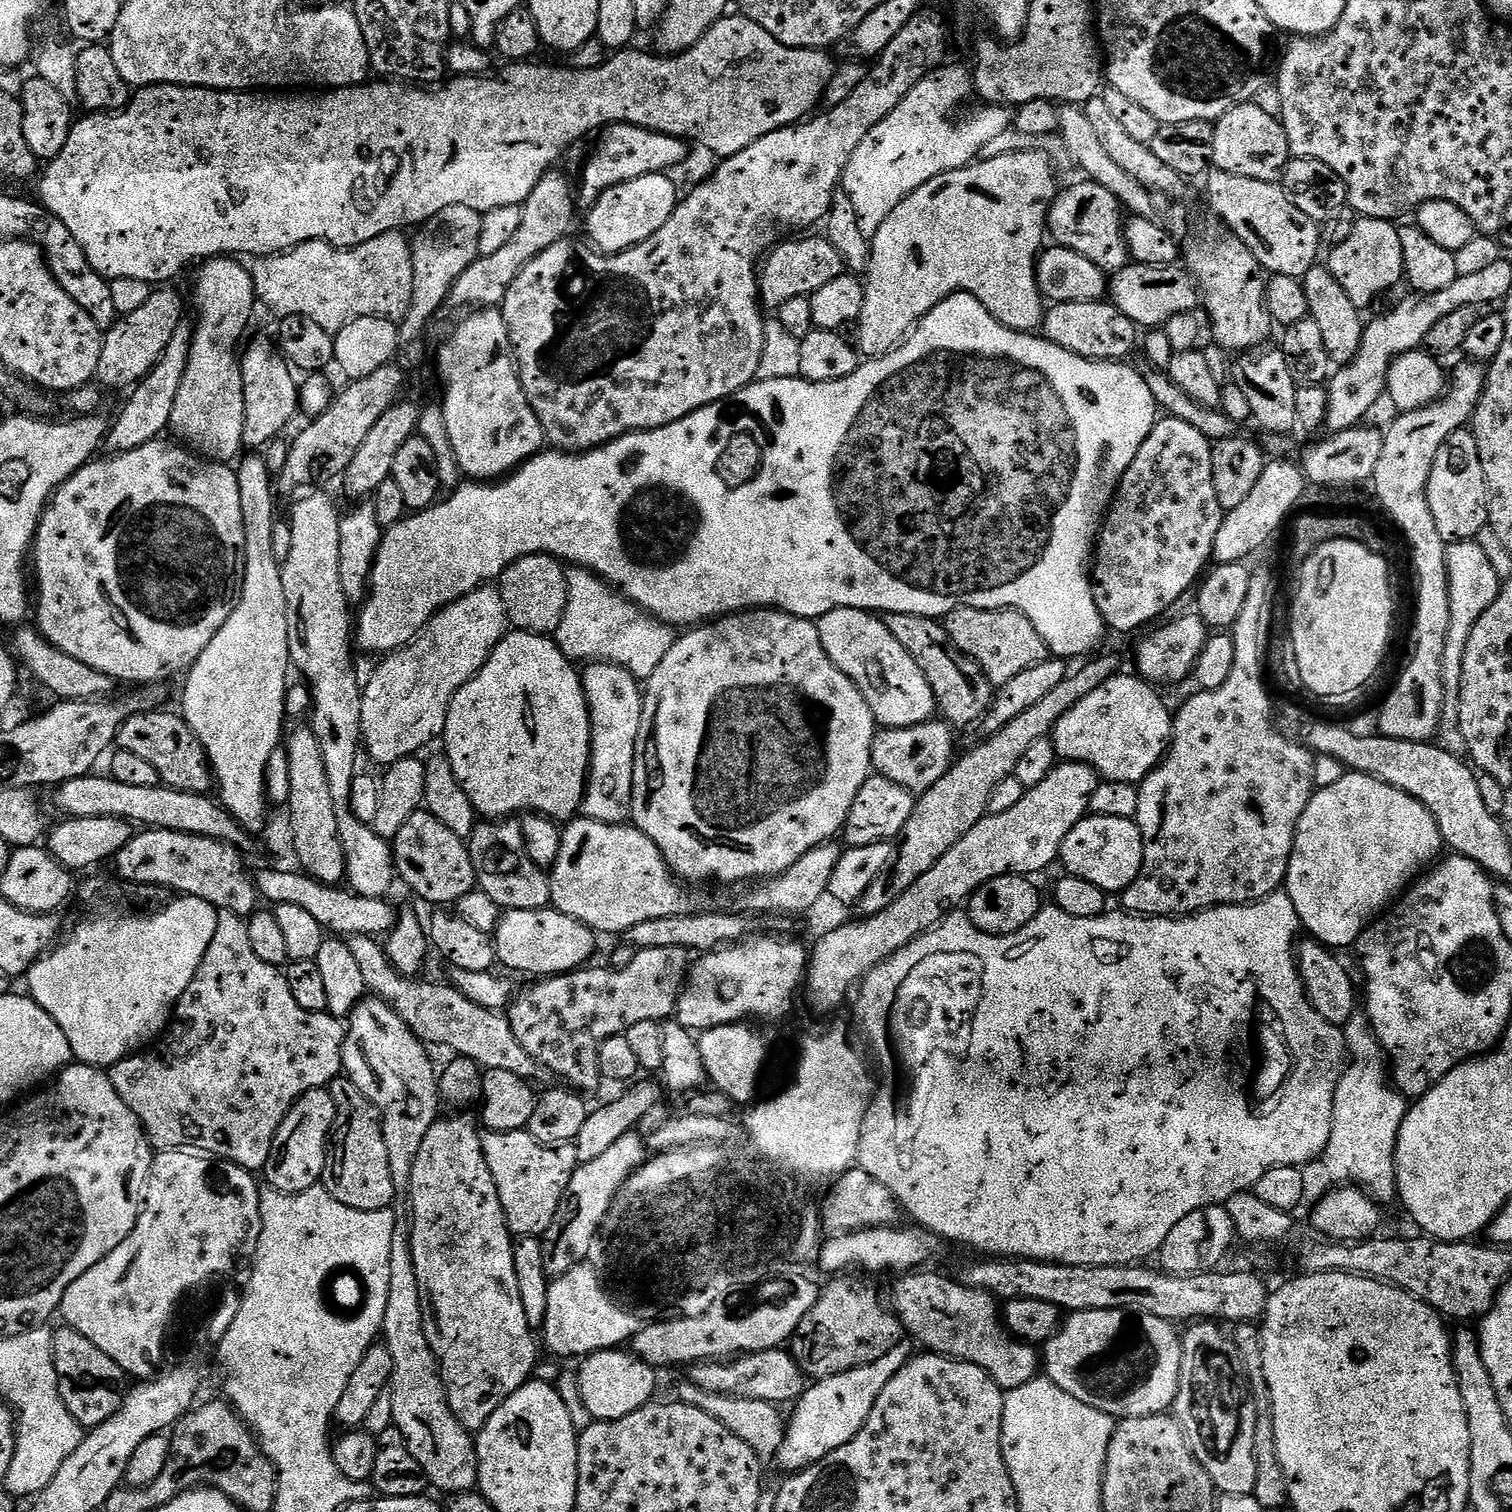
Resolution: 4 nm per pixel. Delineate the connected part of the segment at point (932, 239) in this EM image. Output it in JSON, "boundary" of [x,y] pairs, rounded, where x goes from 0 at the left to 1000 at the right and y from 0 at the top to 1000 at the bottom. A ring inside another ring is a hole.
{"boundary":[[[683,99],[667,101],[654,106],[646,105],[639,111],[620,115],[620,118],[615,118],[615,120],[612,120],[612,123],[607,123],[607,126],[604,126],[604,128],[602,128],[597,134],[594,134],[594,136],[591,136],[591,140],[589,141],[589,144],[586,144],[586,147],[583,147],[583,149],[581,149],[581,155],[578,155],[578,157],[576,159],[577,170],[571,188],[570,208],[567,212],[567,216],[565,218],[565,219],[567,218],[566,222],[565,222],[565,227],[569,236],[585,235],[587,233],[591,233],[593,229],[600,225],[601,220],[608,214],[608,211],[613,206],[618,205],[618,202],[620,202],[620,200],[623,200],[626,196],[630,196],[632,193],[640,193],[644,197],[647,197],[647,200],[649,200],[649,202],[652,202],[652,205],[655,205],[655,208],[657,210],[660,210],[660,213],[663,213],[666,217],[670,217],[672,220],[683,220],[687,218],[690,211],[692,199],[688,196],[688,188],[685,186],[685,173],[692,161],[690,156],[692,159],[693,142],[696,135],[698,133],[699,126],[700,122],[698,122],[698,116],[696,114],[695,107],[688,101],[688,99]]]}

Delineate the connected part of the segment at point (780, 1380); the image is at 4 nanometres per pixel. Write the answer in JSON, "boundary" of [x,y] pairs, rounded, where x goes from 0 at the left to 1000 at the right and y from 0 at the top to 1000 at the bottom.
{"boundary":[[[518,891],[510,892],[506,894],[489,896],[483,901],[463,901],[457,905],[457,907],[456,913],[466,920],[474,923],[505,926],[514,930],[521,928],[523,929],[532,923],[533,919],[532,907],[524,897],[523,894]]]}

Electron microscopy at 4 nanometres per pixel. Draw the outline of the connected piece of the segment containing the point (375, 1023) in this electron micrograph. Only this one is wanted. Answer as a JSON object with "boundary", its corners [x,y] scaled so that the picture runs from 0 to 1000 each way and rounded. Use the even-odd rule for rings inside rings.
{"boundary":[[[241,660],[235,665],[233,671],[229,673],[227,708],[251,736],[251,743],[254,745],[255,753],[255,763],[258,766],[258,776],[262,788],[265,790],[269,789],[271,776],[274,774],[274,766],[276,766],[276,761],[279,761],[279,753],[282,753],[284,745],[290,740],[288,735],[292,733],[290,706],[289,704],[286,704],[282,695],[284,694],[280,688],[270,681],[269,676],[266,676],[263,671],[261,671],[261,668],[255,661]]]}

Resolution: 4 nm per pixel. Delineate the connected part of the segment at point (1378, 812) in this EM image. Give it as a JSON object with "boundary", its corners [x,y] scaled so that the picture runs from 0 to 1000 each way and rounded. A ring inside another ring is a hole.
{"boundary":[[[890,510],[882,520],[868,523],[858,544],[851,589],[856,602],[858,602],[862,616],[879,628],[894,628],[905,612],[953,565],[952,561],[955,560],[951,546],[940,530],[911,515]]]}

